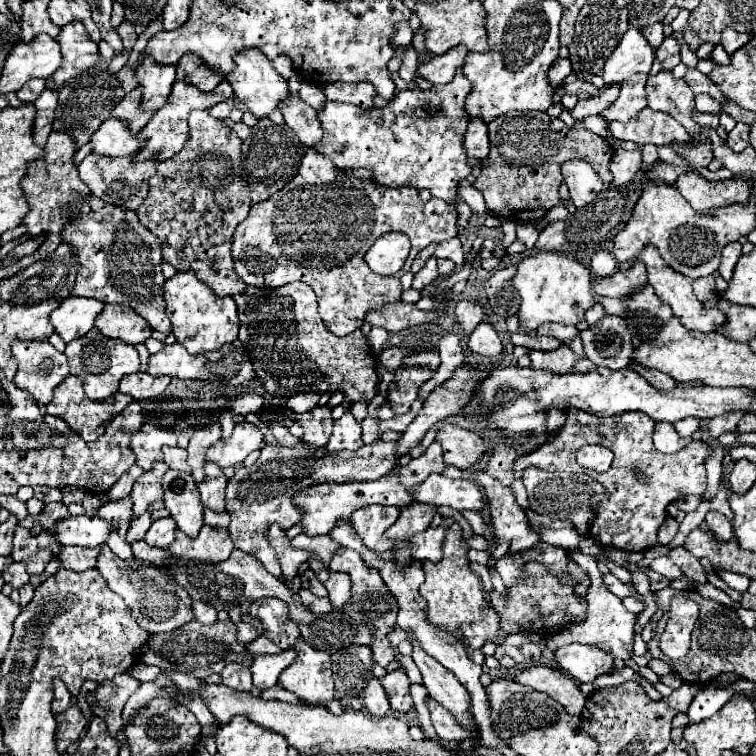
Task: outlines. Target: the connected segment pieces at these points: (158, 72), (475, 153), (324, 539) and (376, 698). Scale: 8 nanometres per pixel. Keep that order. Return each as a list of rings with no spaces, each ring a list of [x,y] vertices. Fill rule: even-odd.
[[[145,58],[135,72],[135,78],[143,92],[143,112],[153,114],[165,104],[167,96],[171,94],[171,86],[175,82],[175,66],[161,66],[151,58]]]
[[[471,120],[463,140],[465,152],[469,158],[483,160],[489,154],[489,138],[487,138],[487,124],[481,120]]]
[[[299,534],[297,538],[291,540],[291,546],[293,548],[299,548],[299,550],[307,550],[311,552],[311,556],[319,556],[319,560],[323,562],[323,566],[329,564],[329,560],[333,558],[335,550],[339,548],[339,544],[335,540],[331,540],[329,536],[315,536],[315,538],[309,538],[305,534]]]
[[[377,678],[367,682],[367,686],[363,690],[363,702],[365,702],[367,712],[373,718],[383,718],[389,712],[387,694],[385,694],[385,690],[383,690],[383,686],[381,686],[381,682]]]

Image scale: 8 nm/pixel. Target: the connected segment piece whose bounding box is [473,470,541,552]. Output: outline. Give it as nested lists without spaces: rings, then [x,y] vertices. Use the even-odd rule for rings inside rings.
[[[485,470],[473,472],[473,480],[483,488],[489,504],[491,528],[497,542],[507,542],[509,552],[525,552],[541,542],[525,518],[523,508],[515,502],[515,494],[509,486],[501,486]]]

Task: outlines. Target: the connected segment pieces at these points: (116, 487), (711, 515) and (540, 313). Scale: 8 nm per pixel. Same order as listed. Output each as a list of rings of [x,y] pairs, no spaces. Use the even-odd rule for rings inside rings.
[[[133,466],[129,472],[125,472],[123,476],[121,476],[121,480],[117,480],[111,488],[109,488],[109,492],[105,492],[105,498],[109,498],[109,500],[123,500],[123,498],[127,498],[129,496],[129,492],[131,492],[131,488],[133,488],[133,484],[137,482],[137,478],[143,474],[143,470],[139,468],[139,466]]]
[[[715,510],[707,512],[705,522],[707,522],[707,528],[713,532],[713,536],[719,542],[727,542],[731,538],[731,522],[721,512],[715,512]]]
[[[539,252],[523,258],[517,264],[513,276],[513,286],[521,296],[519,304],[519,334],[529,334],[541,324],[559,322],[559,324],[577,324],[583,320],[587,308],[595,304],[595,294],[591,286],[591,272],[581,262],[569,260],[567,256],[555,252]]]

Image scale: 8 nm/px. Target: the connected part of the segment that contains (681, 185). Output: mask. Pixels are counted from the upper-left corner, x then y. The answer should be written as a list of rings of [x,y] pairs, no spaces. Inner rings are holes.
[[[683,174],[675,186],[697,212],[711,212],[713,208],[729,206],[733,202],[747,204],[751,194],[747,180],[707,182],[699,174]]]

